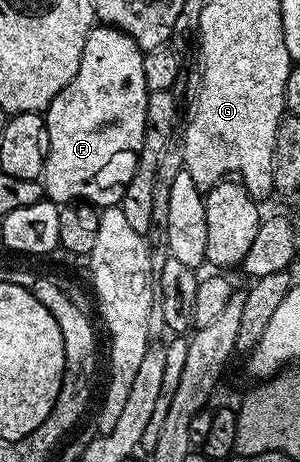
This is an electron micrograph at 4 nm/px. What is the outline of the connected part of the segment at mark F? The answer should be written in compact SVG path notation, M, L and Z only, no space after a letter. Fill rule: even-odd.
M99 24L89 32L89 36L85 40L85 52L81 52L81 64L77 68L77 76L73 76L73 80L52 100L51 105L45 111L49 148L47 149L47 163L43 166L41 181L46 197L50 201L56 204L66 204L78 200L90 202L96 208L117 206L122 203L125 188L129 184L129 180L133 180L133 172L139 163L139 150L143 146L143 137L147 127L147 96L149 91L145 84L143 55L144 51L139 49L139 45L125 32L115 29L114 26Z

